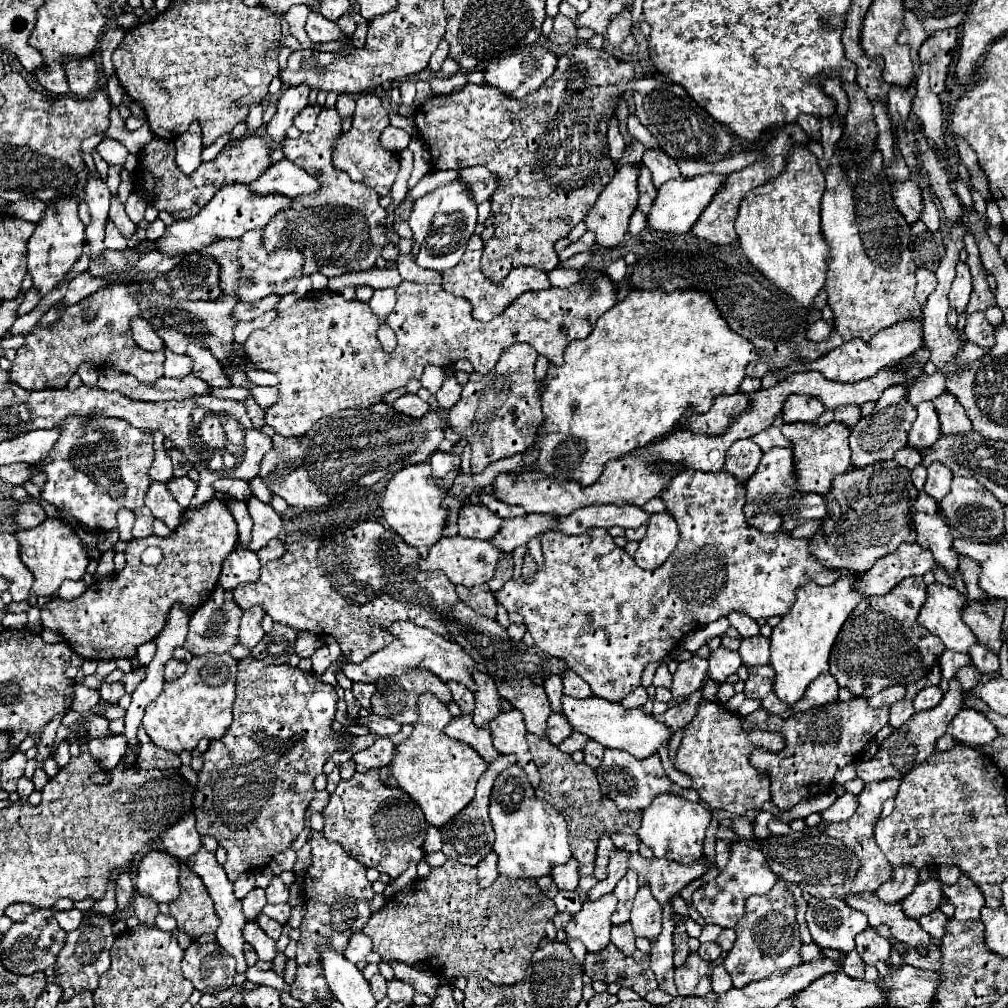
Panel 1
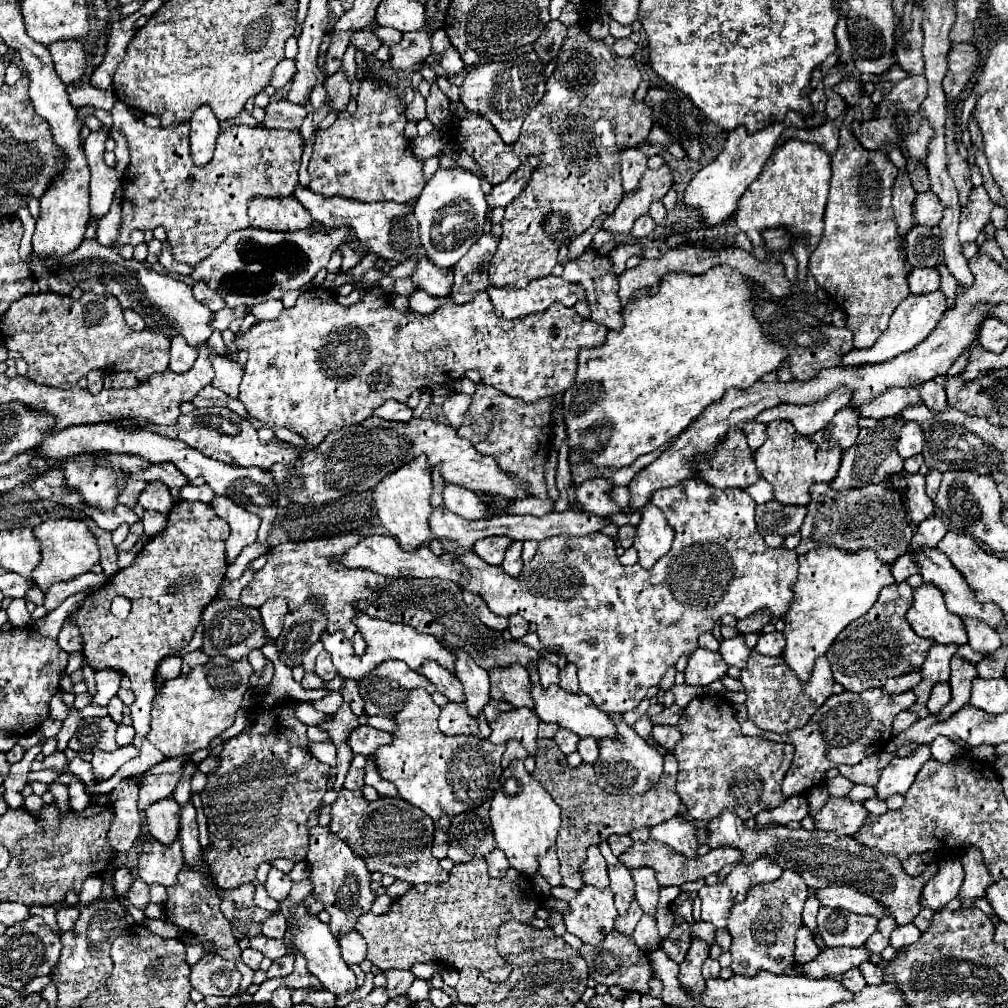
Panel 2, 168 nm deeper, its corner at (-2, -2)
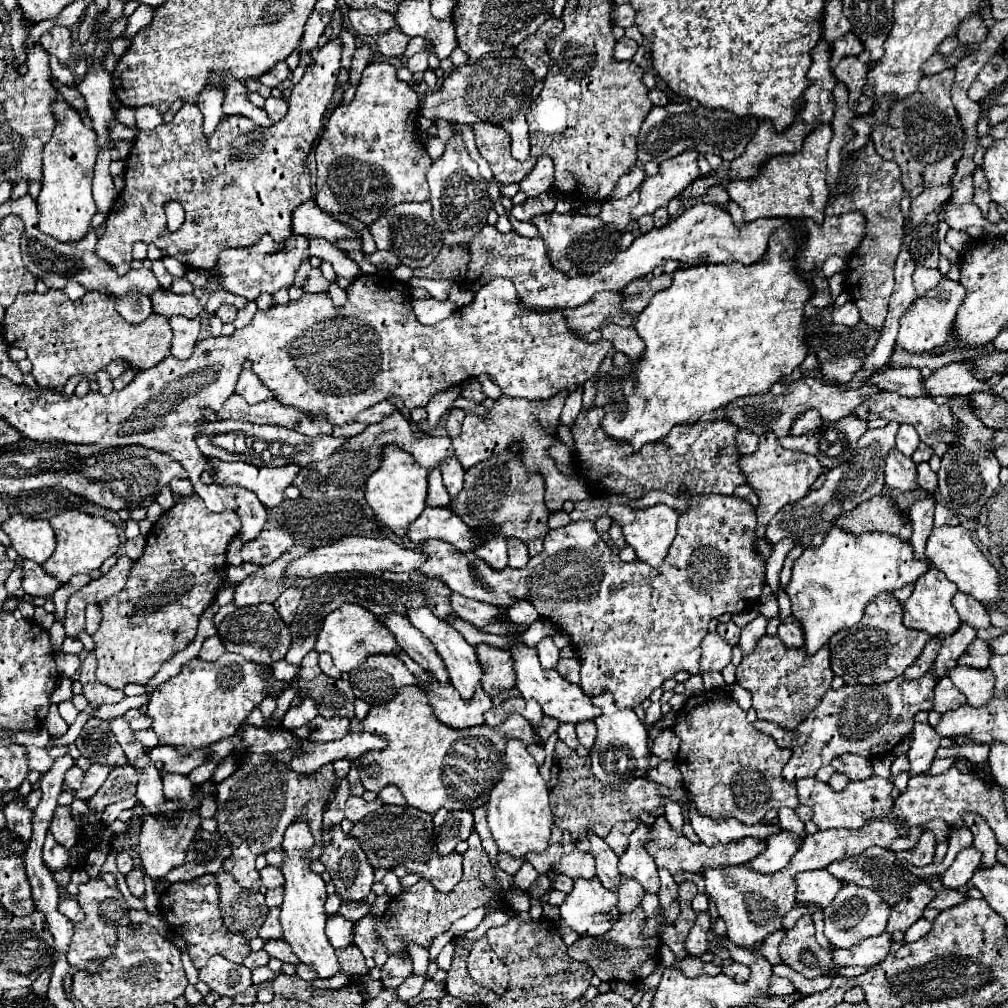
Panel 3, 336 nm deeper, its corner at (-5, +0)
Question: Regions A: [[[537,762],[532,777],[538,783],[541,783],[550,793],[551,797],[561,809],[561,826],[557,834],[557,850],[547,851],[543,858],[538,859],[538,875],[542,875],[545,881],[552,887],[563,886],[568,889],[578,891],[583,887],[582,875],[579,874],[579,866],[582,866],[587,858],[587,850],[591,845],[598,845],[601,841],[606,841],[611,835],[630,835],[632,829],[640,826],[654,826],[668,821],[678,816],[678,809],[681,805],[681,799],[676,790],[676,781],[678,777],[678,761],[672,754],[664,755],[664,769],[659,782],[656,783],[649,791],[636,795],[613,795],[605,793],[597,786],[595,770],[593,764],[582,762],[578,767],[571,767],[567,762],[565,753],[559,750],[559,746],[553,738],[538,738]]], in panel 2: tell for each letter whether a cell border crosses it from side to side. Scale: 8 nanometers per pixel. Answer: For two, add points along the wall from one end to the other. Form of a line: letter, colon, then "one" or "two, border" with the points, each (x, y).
A: two, border (556, 851), (555, 854), (559, 861), (561, 885)

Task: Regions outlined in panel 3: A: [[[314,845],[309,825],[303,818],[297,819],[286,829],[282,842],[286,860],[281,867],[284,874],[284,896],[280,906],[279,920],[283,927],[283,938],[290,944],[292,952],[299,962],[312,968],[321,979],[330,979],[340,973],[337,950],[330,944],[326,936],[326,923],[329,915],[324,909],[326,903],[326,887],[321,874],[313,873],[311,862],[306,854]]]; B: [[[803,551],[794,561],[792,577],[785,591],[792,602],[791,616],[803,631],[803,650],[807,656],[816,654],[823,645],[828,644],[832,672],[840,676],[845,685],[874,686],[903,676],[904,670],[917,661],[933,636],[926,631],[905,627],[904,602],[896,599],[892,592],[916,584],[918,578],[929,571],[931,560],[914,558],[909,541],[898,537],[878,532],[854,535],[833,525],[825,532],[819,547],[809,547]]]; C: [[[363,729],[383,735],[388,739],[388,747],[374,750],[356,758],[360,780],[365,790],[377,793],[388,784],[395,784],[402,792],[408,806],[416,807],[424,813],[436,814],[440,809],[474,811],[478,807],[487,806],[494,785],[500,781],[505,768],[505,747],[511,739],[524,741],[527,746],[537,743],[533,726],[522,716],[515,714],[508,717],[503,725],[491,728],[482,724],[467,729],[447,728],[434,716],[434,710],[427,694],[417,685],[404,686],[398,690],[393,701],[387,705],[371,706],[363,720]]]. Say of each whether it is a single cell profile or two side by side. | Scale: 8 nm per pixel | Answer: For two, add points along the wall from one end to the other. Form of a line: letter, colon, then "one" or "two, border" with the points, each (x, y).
A: one
B: two, border (891, 592), (879, 593), (865, 607), (861, 618), (852, 627), (836, 632), (828, 643)
C: one

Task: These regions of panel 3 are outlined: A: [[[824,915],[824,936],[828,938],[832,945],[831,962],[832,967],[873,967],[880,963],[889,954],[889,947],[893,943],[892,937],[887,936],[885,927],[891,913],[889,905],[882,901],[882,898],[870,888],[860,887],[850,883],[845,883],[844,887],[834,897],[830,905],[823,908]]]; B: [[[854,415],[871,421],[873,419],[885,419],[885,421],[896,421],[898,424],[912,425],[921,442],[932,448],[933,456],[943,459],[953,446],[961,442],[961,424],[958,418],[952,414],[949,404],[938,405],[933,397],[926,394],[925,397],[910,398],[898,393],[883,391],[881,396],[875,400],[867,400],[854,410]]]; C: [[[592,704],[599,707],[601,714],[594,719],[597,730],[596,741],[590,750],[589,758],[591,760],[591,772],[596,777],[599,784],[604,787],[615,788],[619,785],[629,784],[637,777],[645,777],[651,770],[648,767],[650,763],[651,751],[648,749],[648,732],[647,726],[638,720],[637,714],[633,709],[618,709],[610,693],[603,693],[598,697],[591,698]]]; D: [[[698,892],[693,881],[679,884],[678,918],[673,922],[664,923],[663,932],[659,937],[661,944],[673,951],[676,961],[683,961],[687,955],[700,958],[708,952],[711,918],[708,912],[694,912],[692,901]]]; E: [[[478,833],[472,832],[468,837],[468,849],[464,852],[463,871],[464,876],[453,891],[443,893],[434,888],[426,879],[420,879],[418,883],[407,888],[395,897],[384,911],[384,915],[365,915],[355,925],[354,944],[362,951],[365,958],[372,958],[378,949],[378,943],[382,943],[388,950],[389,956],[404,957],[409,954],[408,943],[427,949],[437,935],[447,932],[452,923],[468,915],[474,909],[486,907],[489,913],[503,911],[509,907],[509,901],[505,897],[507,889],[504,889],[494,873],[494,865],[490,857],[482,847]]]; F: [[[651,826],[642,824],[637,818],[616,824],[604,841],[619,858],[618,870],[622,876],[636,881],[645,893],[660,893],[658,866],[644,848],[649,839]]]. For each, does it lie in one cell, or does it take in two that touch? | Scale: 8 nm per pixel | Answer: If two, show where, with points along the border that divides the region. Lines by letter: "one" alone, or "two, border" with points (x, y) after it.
A: two, border (884, 933), (867, 936), (849, 947), (832, 948)
B: one
C: one
D: two, border (697, 914), (684, 942), (687, 954)
E: one
F: two, border (641, 823), (629, 835), (627, 847), (618, 857)

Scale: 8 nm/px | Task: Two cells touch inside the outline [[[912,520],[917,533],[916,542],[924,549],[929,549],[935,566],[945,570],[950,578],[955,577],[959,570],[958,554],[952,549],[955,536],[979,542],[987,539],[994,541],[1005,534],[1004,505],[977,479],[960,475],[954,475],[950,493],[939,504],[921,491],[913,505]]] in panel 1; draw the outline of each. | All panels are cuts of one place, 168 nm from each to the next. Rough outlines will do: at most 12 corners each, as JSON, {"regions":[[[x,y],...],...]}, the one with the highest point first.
{"regions":[[[954,475],[938,508],[957,537],[1005,534],[1004,505],[973,477]],[[924,491],[913,505],[918,545],[950,578],[959,570],[955,535]]]}

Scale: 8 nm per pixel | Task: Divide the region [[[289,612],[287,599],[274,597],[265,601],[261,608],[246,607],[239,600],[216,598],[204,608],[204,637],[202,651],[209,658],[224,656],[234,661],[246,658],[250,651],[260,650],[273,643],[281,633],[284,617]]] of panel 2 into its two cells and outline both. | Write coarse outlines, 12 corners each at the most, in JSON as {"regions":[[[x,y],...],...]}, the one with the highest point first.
{"regions":[[[269,599],[259,611],[273,641],[289,612],[287,599]],[[216,598],[202,651],[234,661],[273,643],[259,608]]]}

